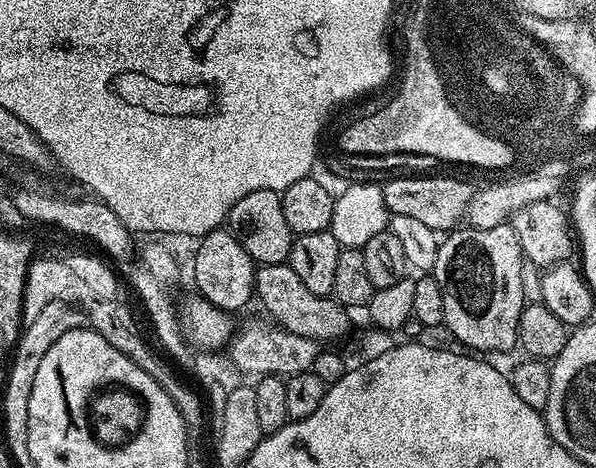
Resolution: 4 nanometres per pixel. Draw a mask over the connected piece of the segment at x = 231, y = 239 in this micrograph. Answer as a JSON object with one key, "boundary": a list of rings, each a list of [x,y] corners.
{"boundary":[[[228,228],[212,229],[196,245],[197,250],[193,253],[193,285],[202,299],[230,315],[236,314],[236,309],[243,308],[249,300],[254,300],[253,284],[257,278],[255,262],[247,251],[243,251],[243,243],[239,243]]]}

